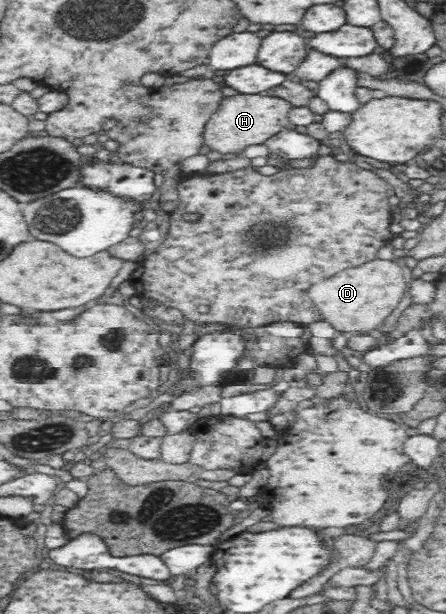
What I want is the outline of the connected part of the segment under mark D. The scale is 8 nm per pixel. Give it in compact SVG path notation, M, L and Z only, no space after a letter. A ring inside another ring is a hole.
M373 259L327 278L321 284L321 290L311 296L311 300L321 312L322 320L333 328L341 332L367 333L378 328L399 306L409 287L408 279L406 268L399 266L395 260Z

